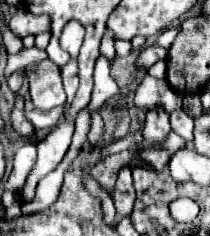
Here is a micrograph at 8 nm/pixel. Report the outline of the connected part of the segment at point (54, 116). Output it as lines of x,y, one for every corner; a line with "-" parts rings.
57,106
53,110
49,110
49,112
33,110
33,112
27,112
27,116
33,118
33,124
39,126
39,128
53,128
55,124
59,124
63,110
65,110
65,106

